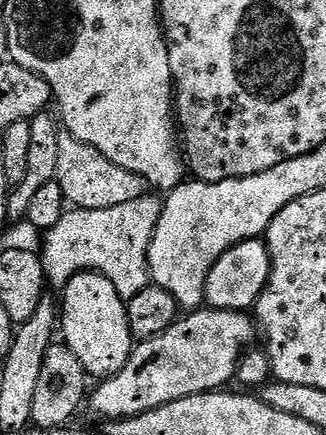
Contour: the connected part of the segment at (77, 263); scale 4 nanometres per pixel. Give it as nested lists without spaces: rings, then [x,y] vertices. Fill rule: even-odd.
[[[148,192],[140,196],[140,200],[131,200],[129,204],[116,204],[116,208],[67,209],[62,219],[51,230],[45,231],[43,237],[46,239],[42,242],[40,257],[47,283],[51,287],[65,288],[68,280],[72,280],[72,276],[83,272],[93,272],[103,274],[105,278],[112,280],[116,292],[123,300],[136,296],[136,292],[144,292],[144,288],[151,285],[148,248],[152,244],[152,236],[160,220],[162,204],[163,199],[157,193]]]

